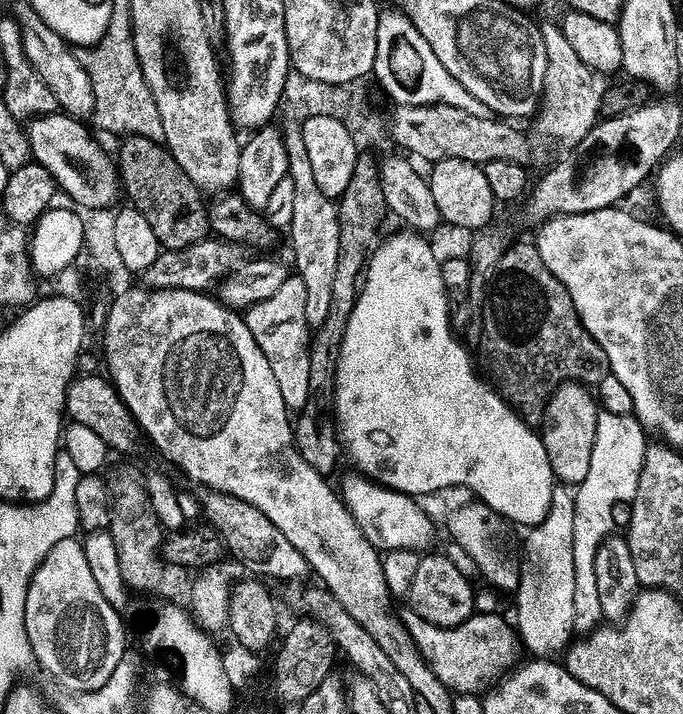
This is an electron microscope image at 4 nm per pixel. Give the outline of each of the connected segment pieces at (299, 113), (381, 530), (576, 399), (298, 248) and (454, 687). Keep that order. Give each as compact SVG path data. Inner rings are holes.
M296 70L287 76L286 90L282 101L282 116L288 120L303 121L305 116L332 116L336 121L342 122L355 144L361 149L368 150L373 144L380 144L386 140L386 126L374 112L367 97L368 88L365 79L348 82L342 85L326 85L310 81Z
M350 472L339 485L339 493L348 512L357 522L364 537L376 547L377 551L389 552L398 549L424 550L428 542L424 538L412 538L412 514L414 508L411 503L404 503L400 493L385 488L368 477ZM402 503L406 504L402 506Z
M579 382L563 384L546 406L548 421L542 427L546 454L550 458L552 473L564 486L579 486L590 474L590 461L594 458L594 438L598 434L598 418L601 409L589 389Z
M303 135L287 137L291 160L290 179L294 186L294 222L290 229L292 252L296 255L295 271L306 282L306 318L308 325L318 330L330 318L330 302L334 302L334 277L338 271L340 253L340 209L337 201L326 198L314 182L314 170L306 154Z
M409 611L407 615L403 617L404 626L418 646L422 658L454 694L483 693L491 680L499 681L506 670L515 669L521 659L522 641L517 629L500 616L474 614L456 628L439 628L414 611Z

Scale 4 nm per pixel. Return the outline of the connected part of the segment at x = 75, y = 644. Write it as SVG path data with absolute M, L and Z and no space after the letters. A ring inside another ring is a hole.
M79 539L58 542L54 550L40 564L32 576L26 598L26 632L30 634L30 646L36 655L36 664L44 667L69 693L98 692L114 678L114 672L126 659L128 636L124 633L125 617L106 602L98 581L86 560L86 550Z

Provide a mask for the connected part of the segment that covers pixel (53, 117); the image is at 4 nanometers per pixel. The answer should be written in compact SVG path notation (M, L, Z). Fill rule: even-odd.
M64 112L46 114L33 119L27 127L27 139L30 141L30 150L33 159L44 169L48 170L59 191L64 193L74 202L79 209L104 210L110 207L122 192L122 181L119 176L119 167L115 159L102 148L101 144L92 136L83 124L66 115Z

